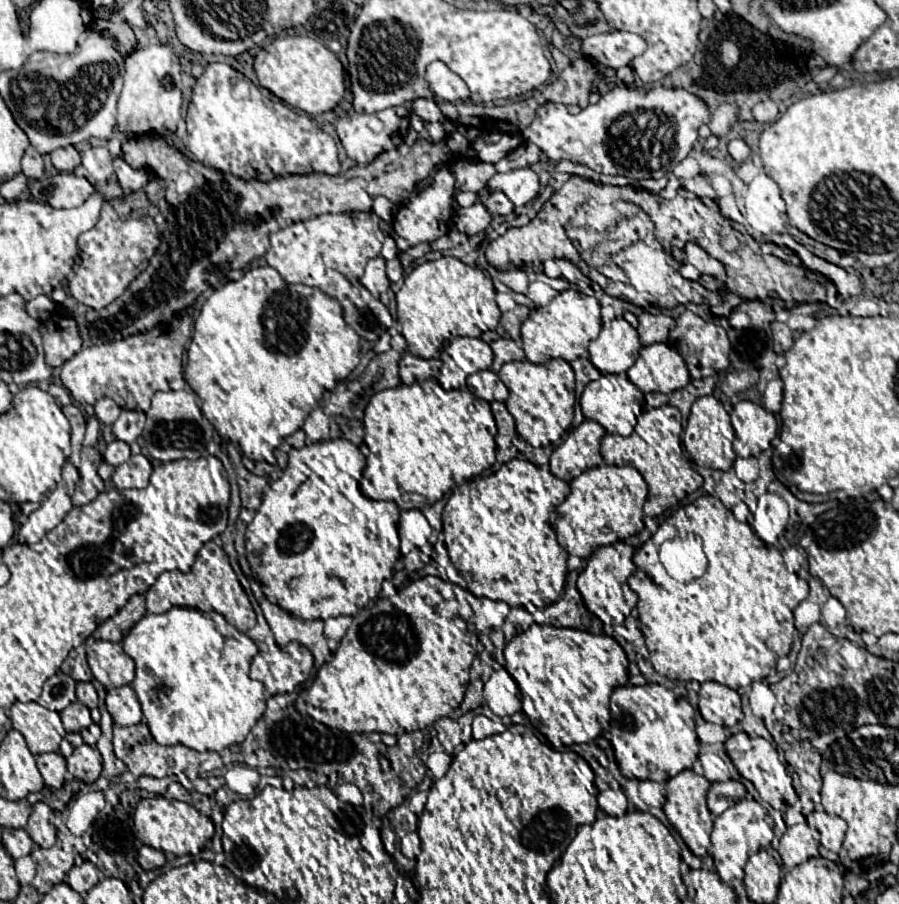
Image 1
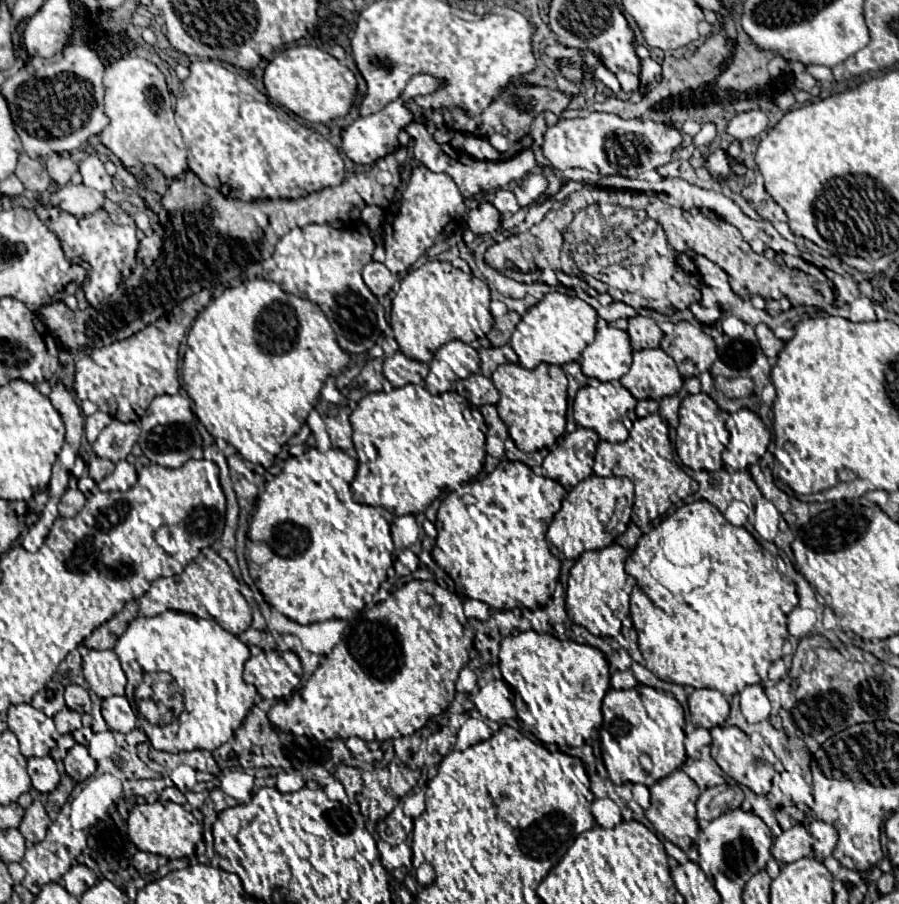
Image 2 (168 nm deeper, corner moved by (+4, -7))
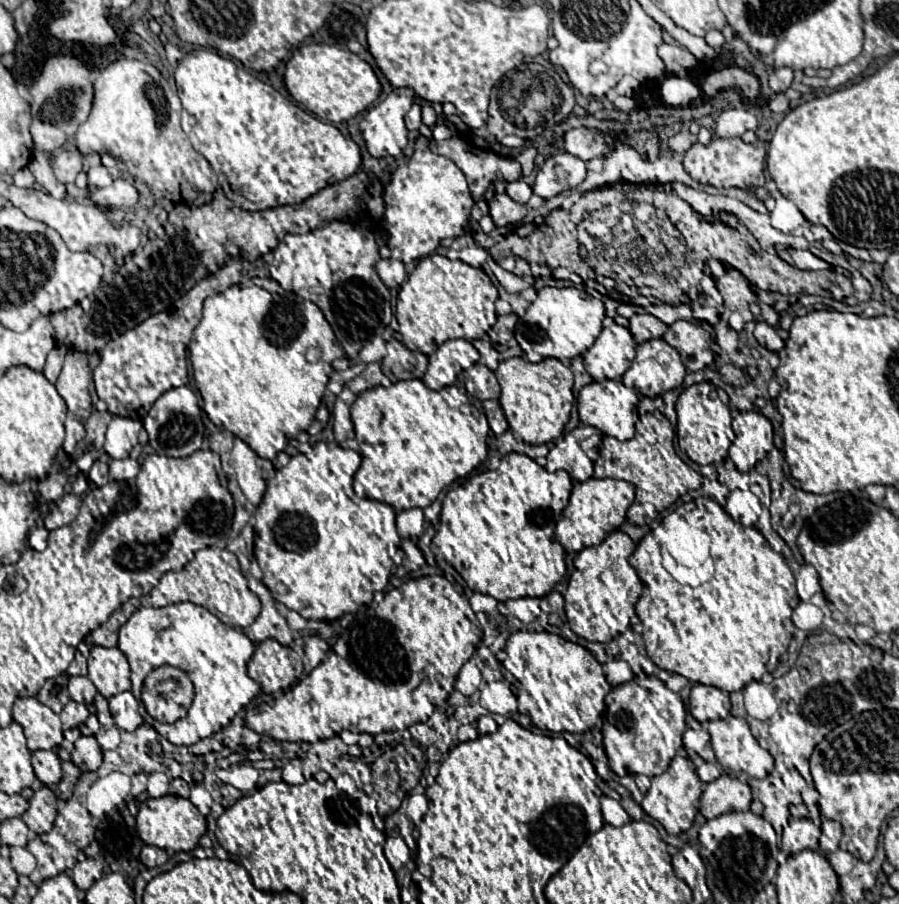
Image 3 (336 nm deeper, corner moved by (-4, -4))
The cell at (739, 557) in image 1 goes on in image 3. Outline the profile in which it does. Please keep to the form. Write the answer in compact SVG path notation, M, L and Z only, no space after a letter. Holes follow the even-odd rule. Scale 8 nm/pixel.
M708 497L684 503L672 515L662 518L653 530L638 543L630 557L630 565L644 583L644 593L636 603L636 615L644 627L642 639L648 657L660 669L684 675L692 683L714 685L728 693L740 691L752 679L758 681L764 673L772 673L796 629L790 619L792 607L788 605L786 591L786 587L794 585L794 577L782 555L768 545L762 533L732 521L724 509Z

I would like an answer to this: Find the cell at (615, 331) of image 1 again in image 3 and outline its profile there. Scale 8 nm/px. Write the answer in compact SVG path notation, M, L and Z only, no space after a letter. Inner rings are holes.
M612 323L604 327L596 343L582 355L584 367L594 381L618 379L636 357L634 337L626 327Z

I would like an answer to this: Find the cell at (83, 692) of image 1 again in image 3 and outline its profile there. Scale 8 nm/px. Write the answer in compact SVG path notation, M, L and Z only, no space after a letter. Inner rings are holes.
M70 677L68 691L70 699L74 699L76 703L92 703L96 695L96 687L88 677Z

